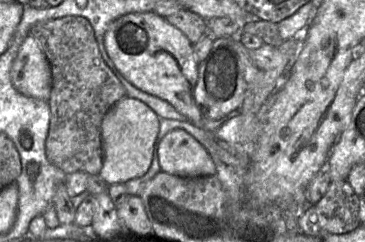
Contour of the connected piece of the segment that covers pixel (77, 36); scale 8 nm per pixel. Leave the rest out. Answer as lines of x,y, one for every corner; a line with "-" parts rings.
65,16
35,24
30,35
38,41
47,57
52,72
52,89
48,101
50,125
46,139
46,155
51,164
65,174
86,172
98,175
102,168
101,125
107,112
127,97
123,84
104,62
90,22
81,16

